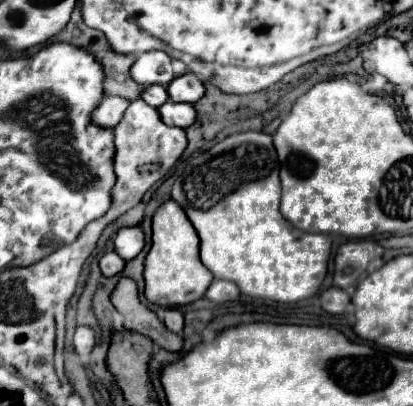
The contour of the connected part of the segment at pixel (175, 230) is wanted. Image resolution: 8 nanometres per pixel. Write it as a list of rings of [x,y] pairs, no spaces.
[[[173,200],[165,202],[153,216],[153,246],[145,258],[143,278],[145,298],[163,308],[177,308],[203,298],[213,282],[211,272],[199,260],[199,236]]]

